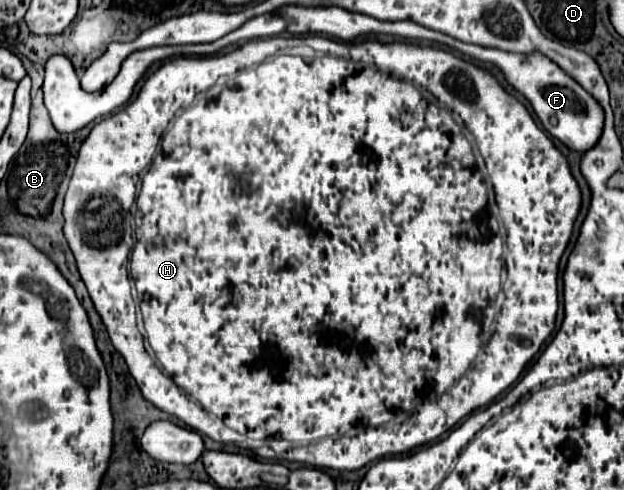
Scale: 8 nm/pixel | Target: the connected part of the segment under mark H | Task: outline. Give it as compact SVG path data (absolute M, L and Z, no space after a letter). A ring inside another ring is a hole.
M321 35L321 36L309 36L309 38L289 38L289 39L288 39L288 38L284 38L284 37L280 37L280 36L277 36L277 37L269 37L269 38L265 38L265 39L264 39L264 38L261 38L261 39L254 39L254 40L251 40L251 42L246 42L246 43L244 43L244 44L243 44L243 45L241 45L241 46L239 46L239 47L237 47L237 50L233 50L233 52L229 52L229 54L223 54L223 53L220 53L220 54L215 54L215 55L211 55L211 56L177 56L177 57L176 57L176 56L175 56L175 57L173 57L173 58L171 58L171 59L168 59L168 60L166 60L166 61L165 61L165 62L163 62L163 63L162 63L162 64L161 64L161 68L159 68L159 70L157 70L157 72L153 72L153 74L151 74L151 76L149 76L149 78L147 78L147 82L145 82L145 84L143 84L143 88L141 88L141 92L139 92L139 94L137 94L137 98L135 98L135 100L133 100L133 102L131 102L131 104L129 104L129 106L125 106L125 108L123 108L123 110L119 110L119 112L115 112L115 114L111 114L111 116L109 116L109 120L107 120L107 118L103 118L103 120L101 120L101 122L99 122L99 124L95 124L95 126L93 126L93 130L91 130L91 132L89 132L89 136L87 136L87 138L85 138L85 142L83 142L83 144L81 144L81 150L79 150L79 158L77 158L77 164L75 164L75 172L73 172L73 176L71 176L71 182L69 182L69 188L68 188L68 190L67 190L67 194L66 194L66 196L65 196L65 208L63 208L63 218L65 218L65 236L67 236L67 242L69 242L69 246L71 246L71 250L73 250L73 254L75 254L75 260L77 260L77 268L79 268L79 274L81 274L81 278L83 278L83 282L85 282L85 286L87 286L87 290L89 290L89 296L91 296L91 300L93 300L93 304L95 304L95 310L97 310L97 312L99 312L99 316L101 316L101 320L103 320L103 324L105 324L105 328L107 328L107 334L109 334L109 338L111 338L111 342L113 342L113 346L115 346L115 348L117 348L117 352L119 352L119 354L121 354L121 356L123 356L123 358L125 358L125 362L127 362L127 368L129 368L129 372L131 372L131 376L133 376L133 378L135 378L135 382L137 382L137 386L139 386L139 388L141 388L141 392L143 392L143 396L145 396L145 398L147 398L147 400L149 400L149 402L151 402L151 404L155 404L155 406L157 406L157 408L159 408L159 410L163 410L163 412L167 412L167 414L173 414L173 416L177 416L177 418L179 418L179 420L181 420L181 422L185 422L185 424L187 424L187 426L189 426L189 428L193 428L193 430L197 430L197 432L199 432L199 433L200 433L200 434L202 434L202 435L205 435L205 436L207 436L207 437L209 437L209 438L213 438L213 440L221 440L221 442L222 442L222 443L225 443L225 444L228 444L228 443L230 443L230 442L235 442L235 440L231 440L231 438L225 438L225 436L227 436L227 430L229 430L229 432L237 432L237 434L241 434L241 436L243 436L243 438L251 438L251 440L265 440L265 438L269 438L269 436L271 436L271 438L279 438L279 440L289 440L289 442L293 442L293 446L291 446L291 448L289 448L289 450L287 450L287 452L283 452L283 454L281 454L281 458L283 458L283 460L291 460L291 462L303 462L303 464L311 464L311 466L315 466L315 468L335 468L335 470L357 470L357 468L363 468L363 466L365 466L365 464L369 464L369 462L375 462L375 460L379 460L379 458L381 458L381 456L391 456L391 454L407 454L407 452L409 452L409 450L413 450L413 448L417 448L417 446L421 446L421 444L427 444L427 442L431 442L431 440L435 440L435 438L439 438L439 436L441 436L441 434L443 434L443 432L447 432L447 430L449 430L449 428L453 428L453 426L455 426L455 424L457 424L457 422L459 422L459 420L461 420L461 418L465 418L465 416L467 416L467 414L471 414L471 412L473 412L473 410L475 410L475 408L481 408L481 406L485 406L485 404L489 404L489 402L491 402L491 400L493 400L493 398L497 398L497 396L499 396L499 394L501 394L501 392L503 392L503 390L505 390L505 388L509 388L509 386L511 386L511 384L513 384L513 382L515 382L515 380L517 380L517 378L519 378L519 374L521 374L521 372L523 372L523 368L525 368L525 364L527 364L527 362L529 362L529 360L531 360L531 358L533 358L533 356L535 356L535 354L537 354L537 352L539 352L539 350L541 350L541 346L543 346L543 342L545 342L545 340L547 340L547 338L549 338L549 336L551 336L551 332L553 332L553 330L555 330L555 318L557 318L557 304L559 304L559 300L557 300L557 272L559 272L559 260L561 260L561 254L563 254L563 250L565 250L565 246L567 246L567 242L569 242L569 236L571 236L571 228L573 228L573 222L575 222L575 218L577 218L577 212L579 212L579 206L581 206L581 192L579 192L579 186L577 186L577 182L575 182L575 178L573 178L573 176L571 176L571 170L569 170L569 166L567 166L567 160L565 160L565 156L563 156L563 154L561 154L561 152L559 152L559 150L557 150L557 148L555 148L555 146L553 146L553 142L551 142L551 140L549 140L549 136L547 136L547 134L545 134L545 132L543 132L543 130L541 130L541 128L539 128L539 126L537 126L537 124L535 124L535 120L533 120L533 117L532 117L532 115L531 115L531 113L530 113L530 112L527 112L527 108L525 108L525 106L523 106L523 104L521 104L521 102L519 102L519 100L515 100L515 98L513 98L513 96L511 96L511 94L507 94L507 92L505 92L505 90L503 90L503 86L501 86L501 84L499 84L499 82L497 82L497 80L495 80L495 78L493 78L493 76L491 76L491 74L489 74L489 72L485 72L485 70L483 70L483 68L477 68L477 66L473 66L473 64L471 64L471 62L465 62L465 60L463 60L463 58L459 58L459 56L455 56L455 54L451 54L451 52L445 52L445 50L441 50L441 48L429 48L429 46L411 46L411 44L403 44L403 42L393 42L393 44L381 44L381 42L359 42L359 44L343 44L343 42L337 42L337 40L329 40L329 38L326 38L326 37L327 37L327 36L323 36L323 35ZM469 136L473 136L473 138L475 138L475 142L477 142L477 148L479 148L479 150L481 150L481 156L483 156L483 160L484 160L484 164L482 164L482 165L483 165L483 166L482 166L482 170L483 170L483 173L484 173L484 175L486 175L486 176L485 176L485 177L486 177L486 182L487 182L487 185L488 185L488 188L489 188L489 187L491 187L491 192L488 192L488 194L487 194L487 190L486 190L486 183L485 183L485 178L483 178L483 174L481 174L481 172L479 172L479 170L477 170L477 166L478 166L478 167L481 167L481 164L475 164L475 155L474 155L474 151L473 151L473 143L472 143L472 140L471 140L471 137L469 137ZM145 168L149 168L149 170L147 170L147 174L145 174L145 178L143 178L143 188L141 188L141 194L139 194L139 198L137 198L137 212L135 212L135 240L133 240L133 232L131 232L131 220L133 220L133 216L131 216L131 206L133 206L133 200L135 200L135 188L137 188L137 180L139 180L139 174L141 174L141 172L143 172L143 170L145 170ZM467 168L471 168L471 188L467 188Z

